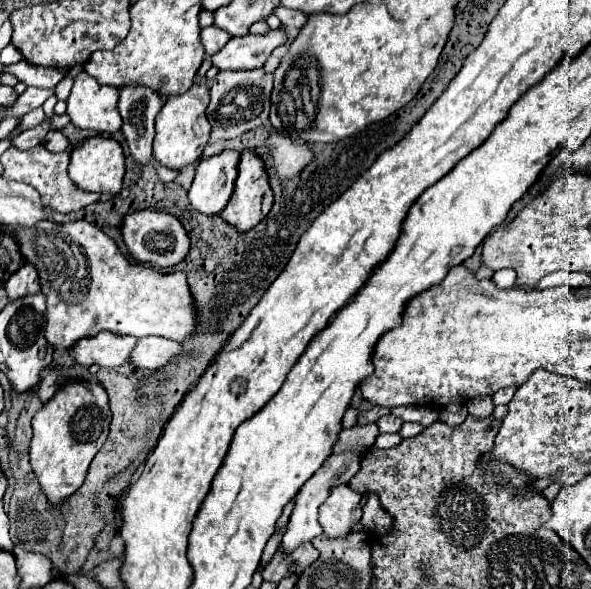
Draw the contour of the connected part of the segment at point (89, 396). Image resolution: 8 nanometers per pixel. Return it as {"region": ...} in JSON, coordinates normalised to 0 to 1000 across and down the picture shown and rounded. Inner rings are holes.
{"region":[[[113,647],[56,708],[56,749],[49,762],[52,793],[86,857],[110,851],[144,817],[157,776],[184,739],[188,698],[181,664],[154,647]]]}

